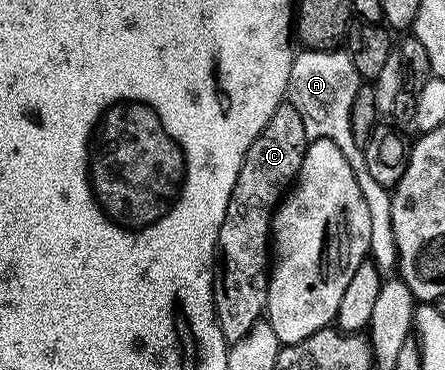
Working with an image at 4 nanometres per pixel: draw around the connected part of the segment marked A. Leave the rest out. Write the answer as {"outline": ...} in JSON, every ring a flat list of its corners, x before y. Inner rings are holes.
{"outline":[[305,48,293,57,287,94,290,101,302,111,303,126,306,127,309,140,311,142,314,140,333,141,339,150,343,151,359,185,359,192,367,203,368,214,375,223,376,231,389,234,393,231,391,226,392,195,387,188,380,186,379,182,371,177,364,147,355,142,351,133,351,105,362,83,363,79,357,72,348,51,333,49,325,52],[372,195,377,196,377,200]]}

